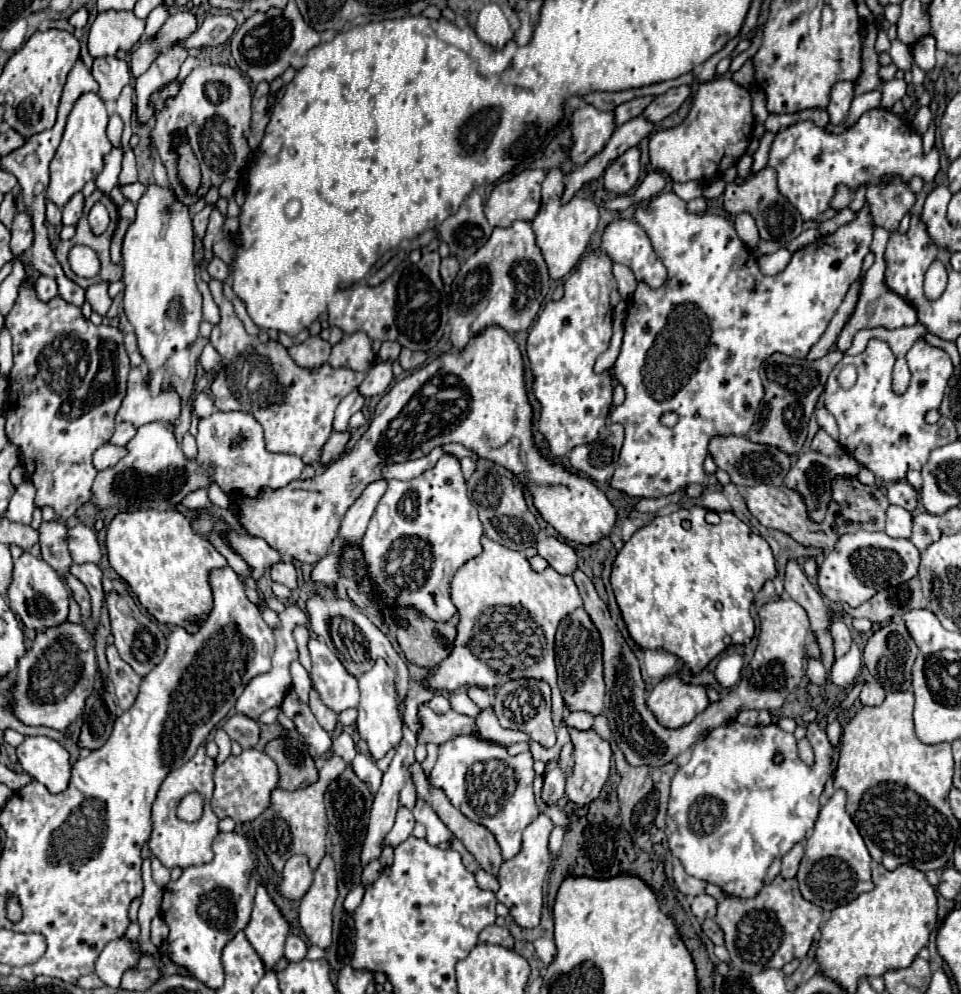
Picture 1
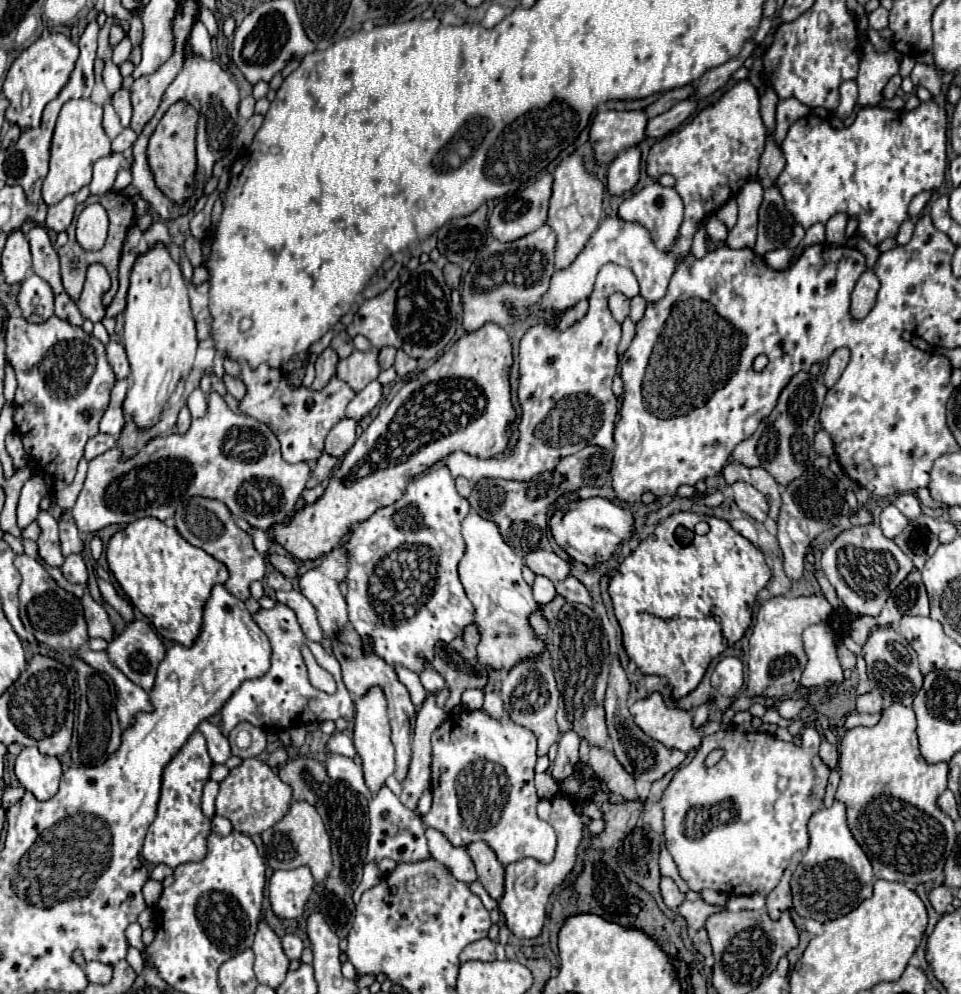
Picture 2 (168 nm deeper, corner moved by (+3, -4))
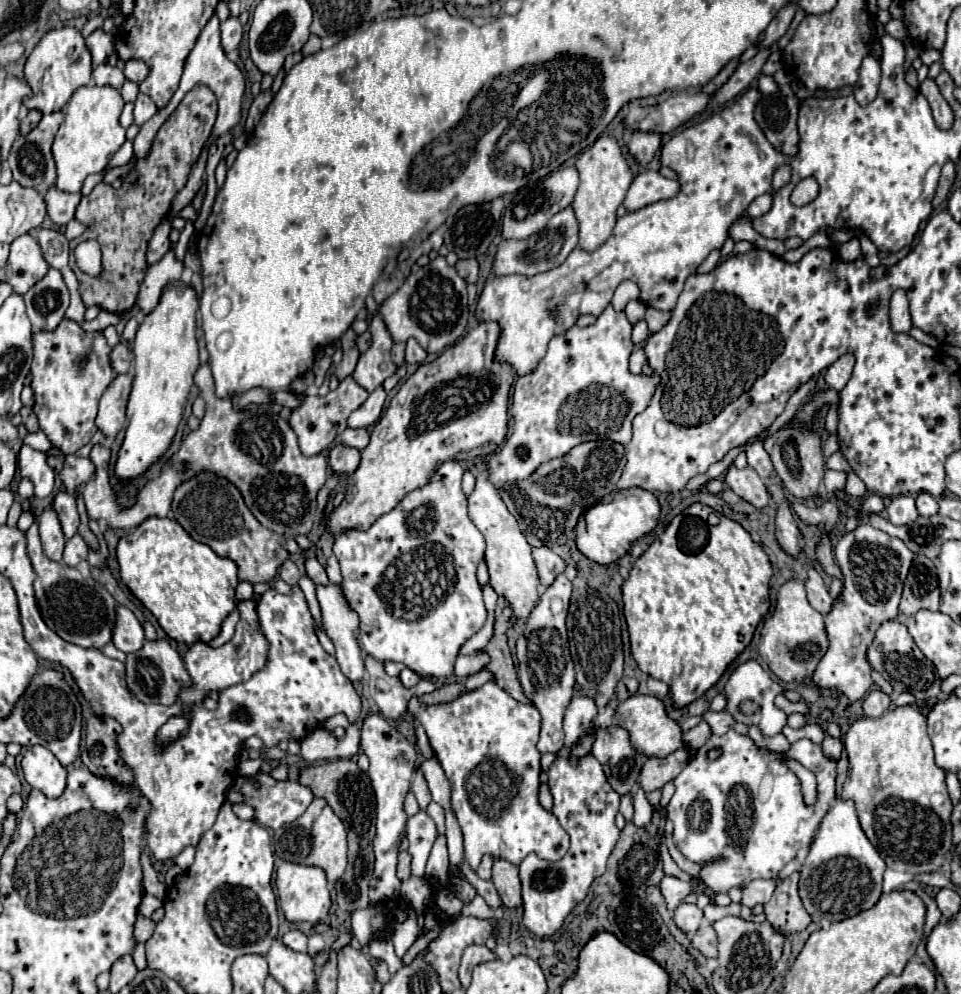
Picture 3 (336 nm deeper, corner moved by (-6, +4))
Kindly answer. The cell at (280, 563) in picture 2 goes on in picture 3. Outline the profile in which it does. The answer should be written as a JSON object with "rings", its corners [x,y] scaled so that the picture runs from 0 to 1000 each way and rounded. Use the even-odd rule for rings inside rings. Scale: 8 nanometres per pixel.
{"rings":[[[322,561],[319,563],[319,567],[317,567],[317,571],[319,571],[319,579],[328,586],[328,588],[342,588],[342,581],[340,581],[340,575],[338,575],[338,571],[328,563],[328,561]]]}

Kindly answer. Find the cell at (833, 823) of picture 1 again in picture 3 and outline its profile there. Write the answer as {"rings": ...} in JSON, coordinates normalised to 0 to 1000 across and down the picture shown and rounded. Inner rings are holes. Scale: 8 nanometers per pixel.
{"rings":[[[871,805],[846,841],[842,861],[834,873],[831,901],[844,922],[875,928],[913,909],[917,903],[919,877],[921,867],[896,835],[888,805]]]}

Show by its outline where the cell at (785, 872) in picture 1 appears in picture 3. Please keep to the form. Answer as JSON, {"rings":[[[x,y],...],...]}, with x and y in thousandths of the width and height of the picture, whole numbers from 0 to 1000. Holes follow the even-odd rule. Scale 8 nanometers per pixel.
{"rings":[[[831,877],[819,881],[804,897],[802,905],[796,909],[798,928],[817,942],[825,942],[844,930],[844,922],[838,918],[831,897],[829,897]]]}

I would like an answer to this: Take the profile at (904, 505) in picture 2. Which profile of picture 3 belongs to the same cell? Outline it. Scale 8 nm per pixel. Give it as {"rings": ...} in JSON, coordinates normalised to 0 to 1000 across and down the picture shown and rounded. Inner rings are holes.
{"rings":[[[958,495],[952,503],[954,503],[954,513],[958,519],[973,519],[977,515],[977,507],[969,497]]]}

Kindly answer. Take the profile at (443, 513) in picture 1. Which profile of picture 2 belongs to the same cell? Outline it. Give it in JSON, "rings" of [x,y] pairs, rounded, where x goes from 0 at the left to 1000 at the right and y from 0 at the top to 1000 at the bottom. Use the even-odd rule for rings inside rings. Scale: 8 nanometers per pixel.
{"rings":[[[458,469],[431,481],[422,489],[418,501],[406,509],[393,511],[383,523],[366,531],[366,541],[360,547],[364,555],[364,573],[360,579],[364,626],[373,638],[389,642],[387,654],[404,668],[418,668],[437,678],[452,662],[454,646],[468,646],[481,638],[483,630],[491,628],[491,608],[479,590],[475,573],[485,555],[479,531],[487,515],[487,503],[477,497],[468,473]]]}

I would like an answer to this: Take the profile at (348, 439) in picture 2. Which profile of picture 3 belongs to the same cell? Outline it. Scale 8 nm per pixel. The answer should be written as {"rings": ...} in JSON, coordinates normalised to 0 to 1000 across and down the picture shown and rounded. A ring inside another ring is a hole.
{"rings":[[[344,449],[342,455],[342,469],[349,475],[349,479],[357,479],[357,477],[367,477],[374,469],[374,455],[369,451],[361,451],[361,449]]]}

